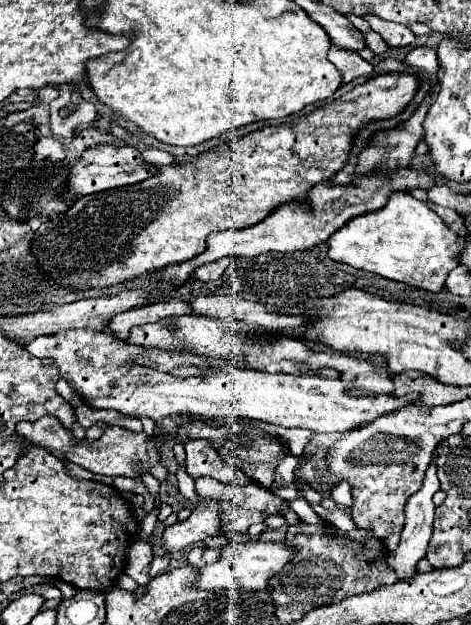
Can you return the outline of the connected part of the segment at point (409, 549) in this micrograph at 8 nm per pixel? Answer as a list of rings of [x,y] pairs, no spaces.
[[[434,458],[426,470],[426,476],[424,476],[424,482],[422,482],[422,488],[418,492],[414,492],[408,502],[406,502],[406,508],[404,508],[404,514],[406,514],[406,524],[404,524],[404,530],[400,534],[400,544],[398,548],[390,554],[390,568],[398,574],[400,580],[406,580],[406,578],[412,578],[414,572],[416,572],[416,564],[418,560],[422,560],[426,556],[426,550],[428,550],[428,542],[430,542],[430,536],[432,536],[432,520],[434,520],[434,508],[436,504],[432,502],[432,496],[440,490],[440,482],[438,482],[438,476],[436,476],[436,466],[434,466]]]

